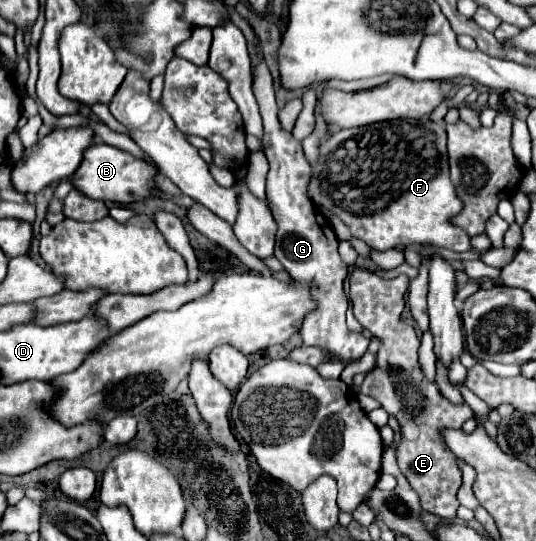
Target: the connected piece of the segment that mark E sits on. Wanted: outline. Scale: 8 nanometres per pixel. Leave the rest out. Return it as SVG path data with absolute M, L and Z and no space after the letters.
M354 270L350 278L350 300L354 304L356 320L370 330L376 338L382 340L382 346L376 354L376 368L366 374L360 394L376 398L388 414L394 414L402 426L402 440L396 446L396 462L400 472L408 478L410 486L420 496L420 506L426 512L432 512L440 518L456 518L456 508L460 506L456 494L462 484L462 472L456 466L456 456L446 450L440 430L442 428L460 428L464 420L472 418L474 412L468 404L454 406L448 402L438 386L426 380L418 368L418 346L420 338L412 326L400 322L400 310L404 308L404 294L408 292L410 278L398 274L394 278L382 278L368 270Z

